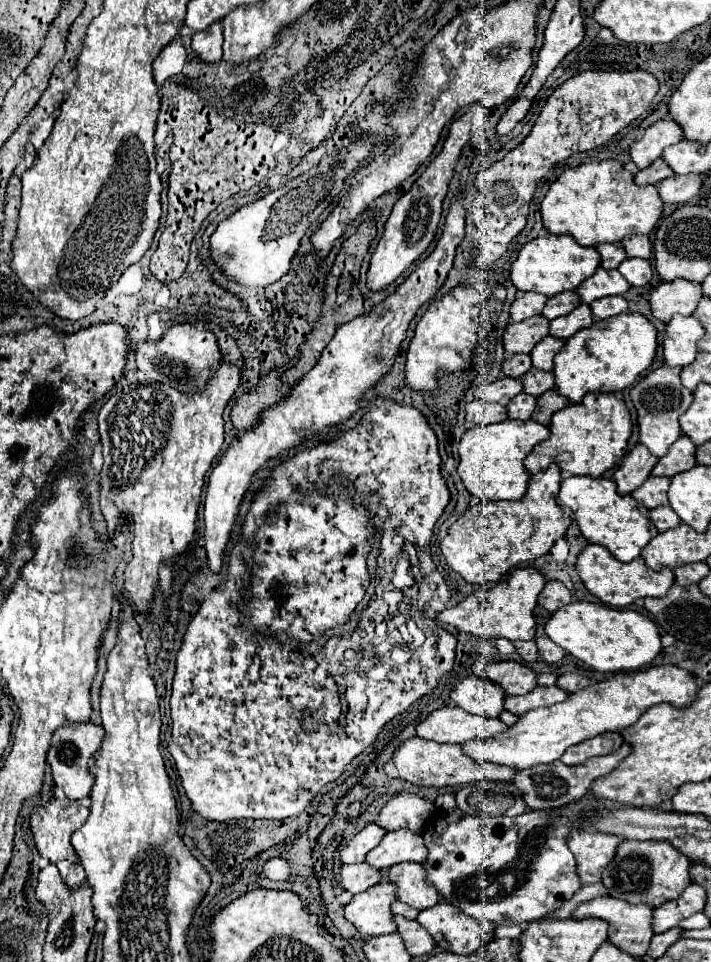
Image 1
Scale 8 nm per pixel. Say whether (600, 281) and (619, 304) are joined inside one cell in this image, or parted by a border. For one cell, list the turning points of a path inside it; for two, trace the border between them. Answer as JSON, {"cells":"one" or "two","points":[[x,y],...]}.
{"cells":"two","points":[[590,305],[591,302],[599,300],[599,298],[605,298],[605,296],[624,295]]}

